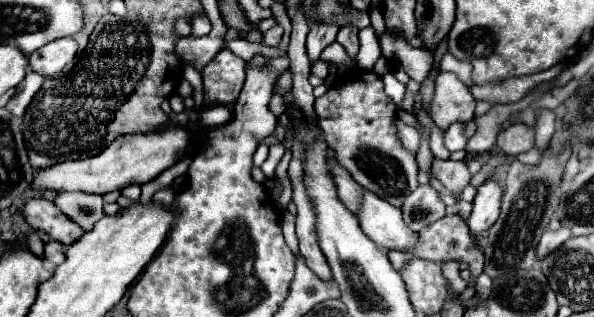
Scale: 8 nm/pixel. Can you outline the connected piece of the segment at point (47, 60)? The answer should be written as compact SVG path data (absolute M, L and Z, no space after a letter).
M70 36L52 40L30 54L30 68L42 76L54 76L76 56L76 52L78 44Z

